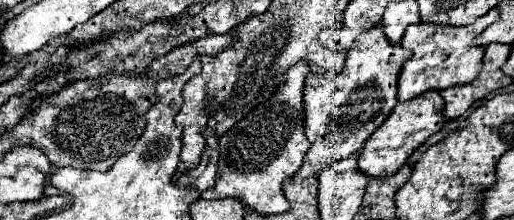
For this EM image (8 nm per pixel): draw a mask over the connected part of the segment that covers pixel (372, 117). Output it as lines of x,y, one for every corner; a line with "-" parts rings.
383,26
363,32
349,50
345,68
335,78
325,78
323,72
309,72
303,86
303,112
305,112
305,136
311,148
305,154
301,168
293,174
293,182
301,182
309,176
317,176
325,166
349,158
359,152
365,140
387,120
397,104
397,78
403,62
411,54
387,42

